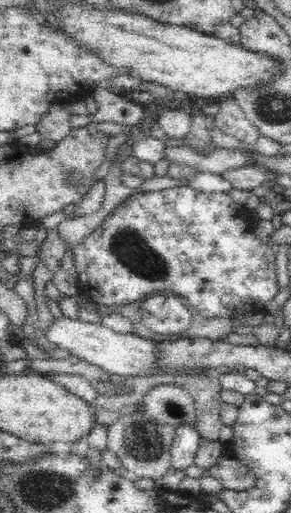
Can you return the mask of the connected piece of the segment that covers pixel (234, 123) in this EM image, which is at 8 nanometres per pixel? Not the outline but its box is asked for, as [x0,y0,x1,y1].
[213,96,261,145]

